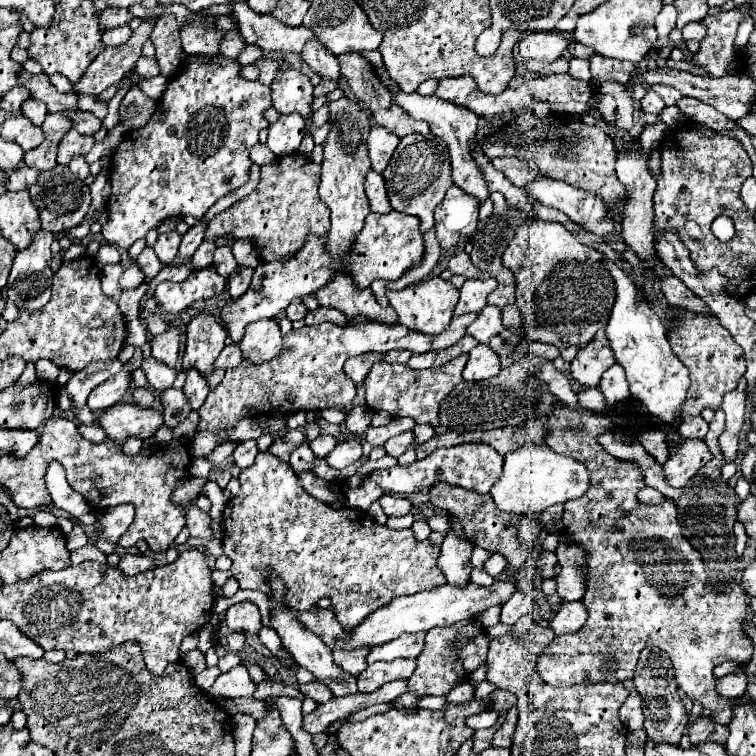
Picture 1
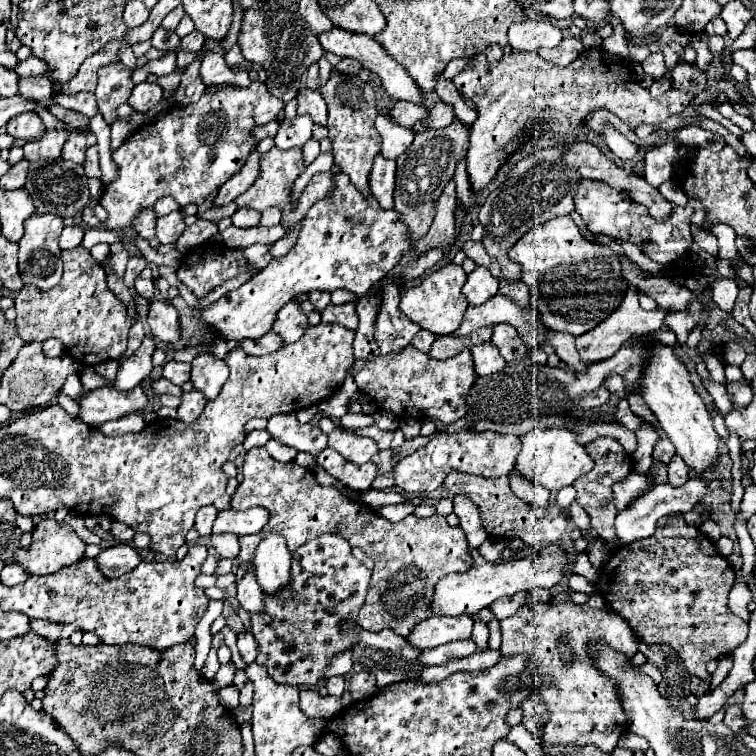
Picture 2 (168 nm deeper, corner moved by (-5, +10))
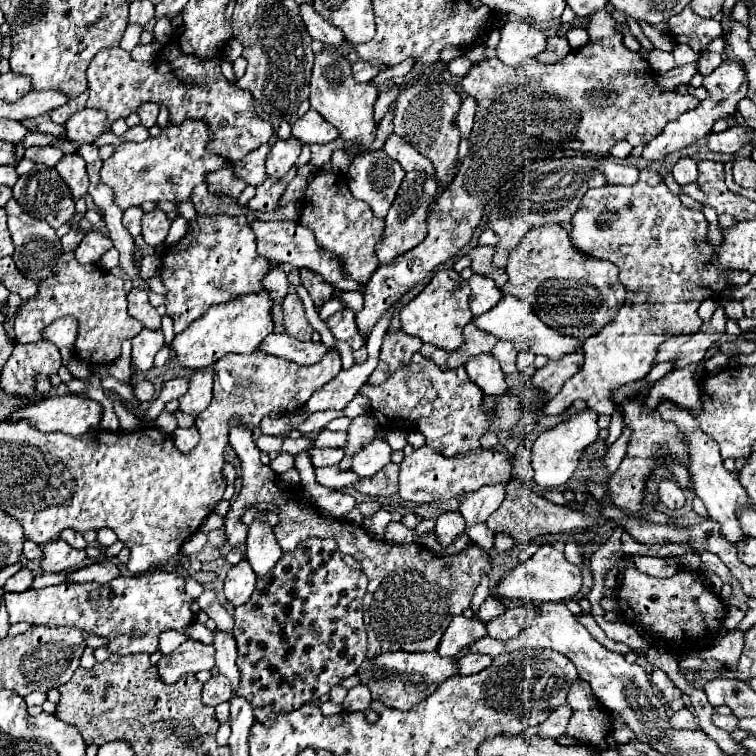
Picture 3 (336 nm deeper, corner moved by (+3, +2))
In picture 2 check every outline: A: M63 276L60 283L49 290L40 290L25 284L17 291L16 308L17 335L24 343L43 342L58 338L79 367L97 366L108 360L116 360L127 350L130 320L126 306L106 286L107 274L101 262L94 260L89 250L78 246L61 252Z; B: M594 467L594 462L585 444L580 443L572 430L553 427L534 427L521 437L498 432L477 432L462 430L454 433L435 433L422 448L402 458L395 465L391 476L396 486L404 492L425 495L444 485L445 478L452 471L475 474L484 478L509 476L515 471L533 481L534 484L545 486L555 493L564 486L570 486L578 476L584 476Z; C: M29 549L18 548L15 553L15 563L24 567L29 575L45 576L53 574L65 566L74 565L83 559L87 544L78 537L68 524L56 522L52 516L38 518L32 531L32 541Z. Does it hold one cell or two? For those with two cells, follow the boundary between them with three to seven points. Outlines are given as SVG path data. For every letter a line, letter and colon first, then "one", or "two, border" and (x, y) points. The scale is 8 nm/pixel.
A: one
B: two, border (520, 437), (521, 450), (516, 456), (513, 470)
C: one

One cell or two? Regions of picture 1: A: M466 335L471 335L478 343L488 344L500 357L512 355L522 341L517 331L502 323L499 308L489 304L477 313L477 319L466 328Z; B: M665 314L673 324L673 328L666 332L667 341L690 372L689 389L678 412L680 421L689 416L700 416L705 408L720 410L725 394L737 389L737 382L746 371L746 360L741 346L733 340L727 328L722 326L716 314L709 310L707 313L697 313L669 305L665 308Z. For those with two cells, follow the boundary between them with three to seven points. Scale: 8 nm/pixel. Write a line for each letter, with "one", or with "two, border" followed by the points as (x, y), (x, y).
A: one
B: one

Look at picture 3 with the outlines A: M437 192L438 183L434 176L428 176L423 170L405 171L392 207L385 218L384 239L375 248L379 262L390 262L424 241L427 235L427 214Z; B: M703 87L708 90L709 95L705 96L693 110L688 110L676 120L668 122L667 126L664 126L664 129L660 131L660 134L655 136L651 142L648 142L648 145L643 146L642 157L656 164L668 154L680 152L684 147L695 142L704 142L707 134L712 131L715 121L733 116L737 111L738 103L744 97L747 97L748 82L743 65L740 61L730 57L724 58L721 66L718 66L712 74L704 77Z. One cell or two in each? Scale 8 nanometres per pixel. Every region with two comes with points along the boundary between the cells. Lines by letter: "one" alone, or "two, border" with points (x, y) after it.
A: one
B: one

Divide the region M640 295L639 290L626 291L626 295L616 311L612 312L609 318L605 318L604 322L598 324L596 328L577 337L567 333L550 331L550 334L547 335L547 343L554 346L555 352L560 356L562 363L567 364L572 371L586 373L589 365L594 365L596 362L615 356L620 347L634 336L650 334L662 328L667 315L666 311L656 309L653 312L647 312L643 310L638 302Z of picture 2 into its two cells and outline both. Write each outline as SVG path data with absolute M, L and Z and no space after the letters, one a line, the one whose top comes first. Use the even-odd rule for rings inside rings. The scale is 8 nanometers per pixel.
M639 290L626 291L620 306L618 306L615 312L610 314L609 318L605 318L604 322L601 322L596 328L589 330L589 332L575 337L576 350L582 362L594 365L596 362L604 361L606 358L615 356L620 347L634 336L650 334L662 328L667 315L666 311L656 309L653 312L647 312L643 310L638 302L640 295Z
M550 331L547 335L547 343L554 346L555 352L560 356L562 363L576 373L586 373L589 364L582 362L576 350L575 337L571 334Z

